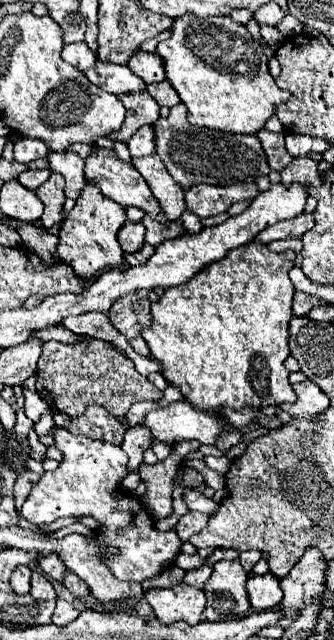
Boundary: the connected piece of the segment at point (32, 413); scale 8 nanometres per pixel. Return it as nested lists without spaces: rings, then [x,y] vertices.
[[[25,389],[25,415],[31,419],[31,421],[39,421],[41,413],[47,409],[49,405],[33,391],[27,391]]]

